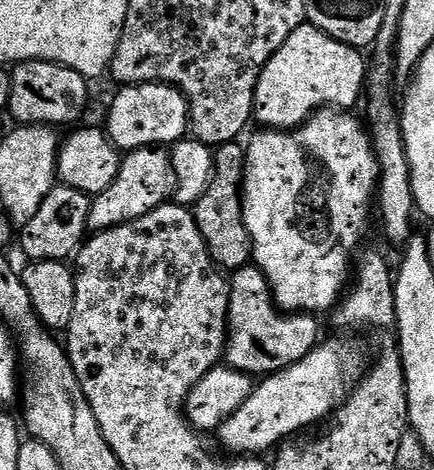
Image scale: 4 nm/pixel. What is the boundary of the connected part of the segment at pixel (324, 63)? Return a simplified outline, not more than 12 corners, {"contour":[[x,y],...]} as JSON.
{"contour":[[308,21],[264,65],[255,124],[302,126],[350,109],[363,52]]}

